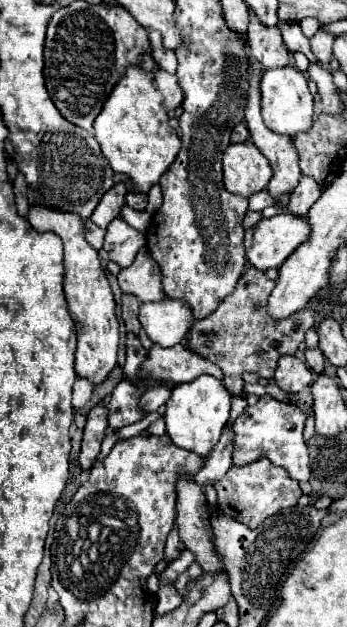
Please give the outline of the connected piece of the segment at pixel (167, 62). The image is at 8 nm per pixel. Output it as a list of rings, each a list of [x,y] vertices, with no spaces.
[[[157,52],[153,58],[155,58],[155,62],[157,62],[163,70],[167,70],[167,72],[171,72],[171,74],[177,70],[177,58],[175,58],[173,52]]]

